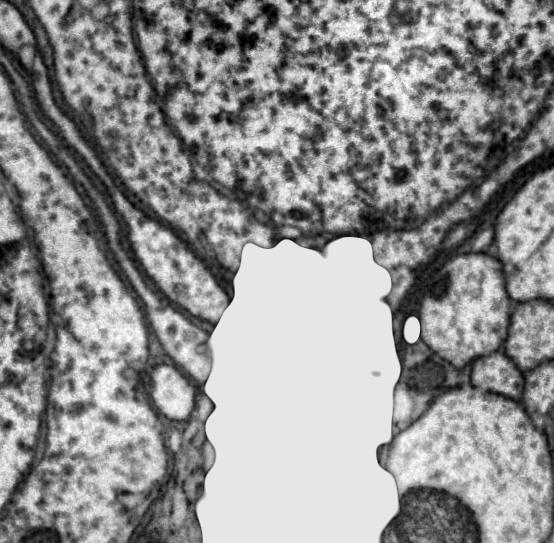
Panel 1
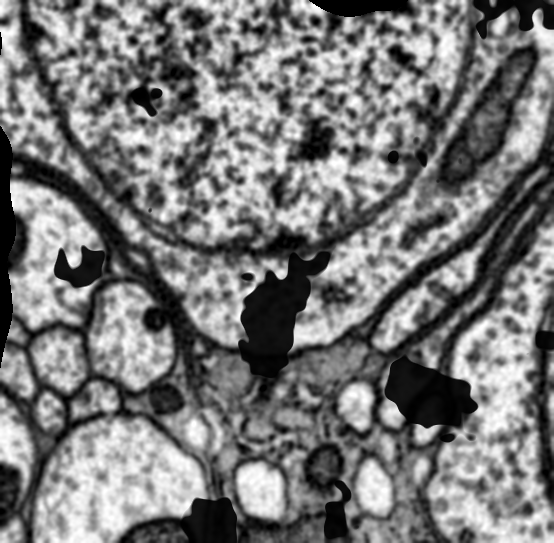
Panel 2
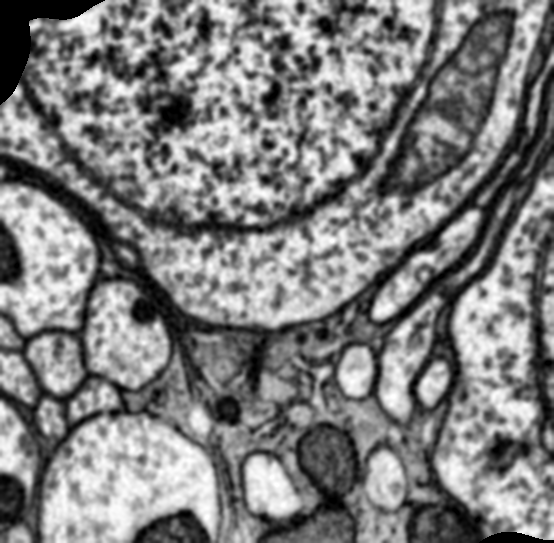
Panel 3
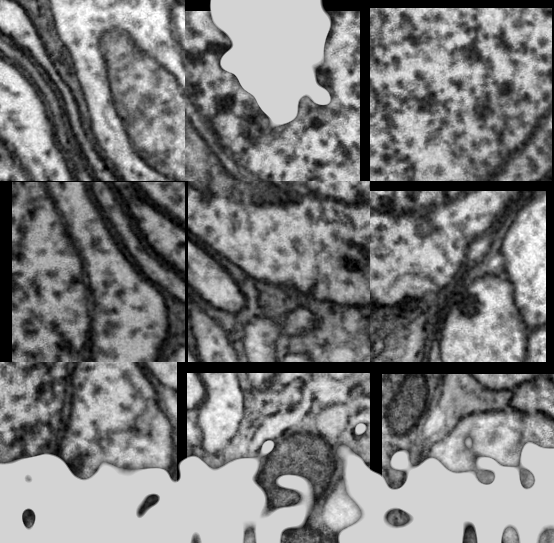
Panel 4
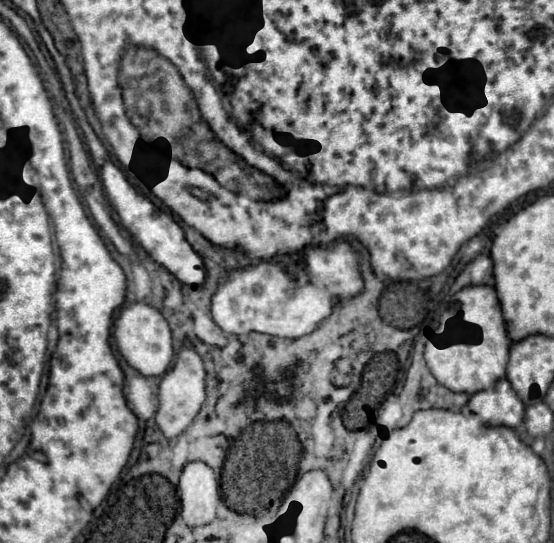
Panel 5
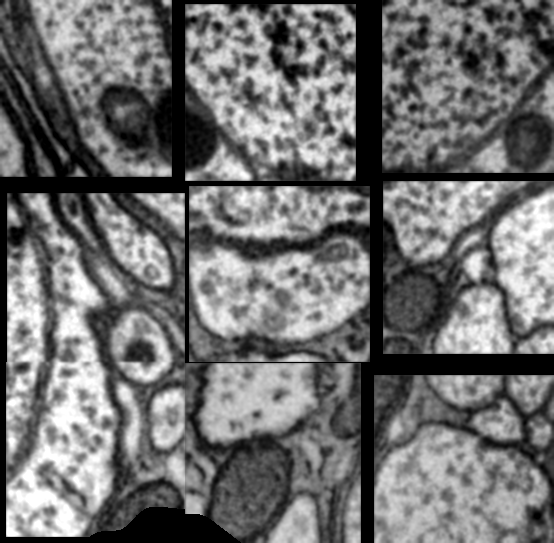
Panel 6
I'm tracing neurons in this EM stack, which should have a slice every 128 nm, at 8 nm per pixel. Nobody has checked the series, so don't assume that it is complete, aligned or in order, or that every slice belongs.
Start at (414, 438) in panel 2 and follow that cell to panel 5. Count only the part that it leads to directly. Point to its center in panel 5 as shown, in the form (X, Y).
(144, 337)

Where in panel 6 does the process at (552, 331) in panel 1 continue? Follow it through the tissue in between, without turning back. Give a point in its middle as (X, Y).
(530, 379)

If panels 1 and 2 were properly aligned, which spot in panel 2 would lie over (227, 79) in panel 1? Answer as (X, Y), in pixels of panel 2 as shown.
(376, 110)

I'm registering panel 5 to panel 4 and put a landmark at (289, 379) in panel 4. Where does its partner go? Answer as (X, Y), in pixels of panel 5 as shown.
(261, 358)

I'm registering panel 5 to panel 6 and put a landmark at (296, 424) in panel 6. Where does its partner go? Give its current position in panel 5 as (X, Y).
(308, 416)

